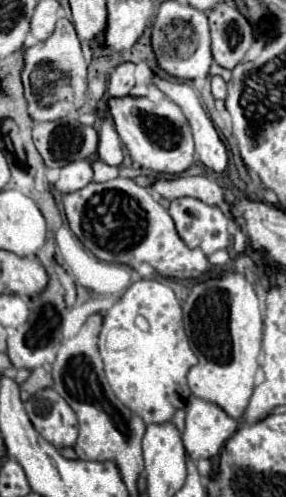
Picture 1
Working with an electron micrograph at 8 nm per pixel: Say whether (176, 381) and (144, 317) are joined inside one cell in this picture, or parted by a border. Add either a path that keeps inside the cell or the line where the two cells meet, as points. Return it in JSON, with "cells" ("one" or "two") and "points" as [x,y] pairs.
{"cells":"one","points":[[154,346]]}

